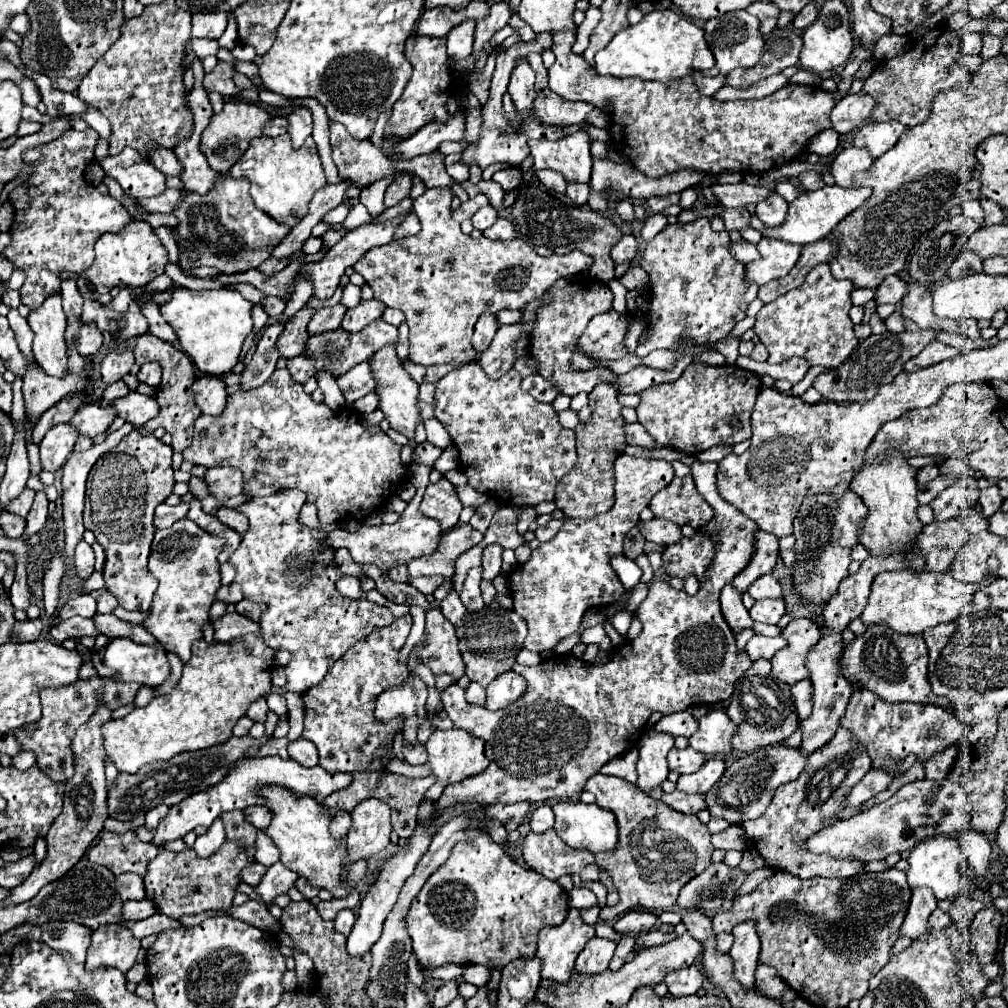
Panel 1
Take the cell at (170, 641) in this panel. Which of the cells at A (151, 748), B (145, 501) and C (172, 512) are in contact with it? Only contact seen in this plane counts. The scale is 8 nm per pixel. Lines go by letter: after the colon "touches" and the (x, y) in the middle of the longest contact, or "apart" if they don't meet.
A: touches (191, 648)
B: touches (150, 571)
C: touches (172, 523)

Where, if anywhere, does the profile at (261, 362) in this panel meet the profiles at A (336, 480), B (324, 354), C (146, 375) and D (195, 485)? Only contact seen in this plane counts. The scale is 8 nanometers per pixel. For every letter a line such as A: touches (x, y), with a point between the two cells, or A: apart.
A: touches (261, 384)
B: apart
C: apart
D: apart

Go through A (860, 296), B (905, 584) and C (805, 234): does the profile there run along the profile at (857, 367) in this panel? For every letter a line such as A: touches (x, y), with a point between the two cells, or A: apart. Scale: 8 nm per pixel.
A: apart
B: apart
C: apart

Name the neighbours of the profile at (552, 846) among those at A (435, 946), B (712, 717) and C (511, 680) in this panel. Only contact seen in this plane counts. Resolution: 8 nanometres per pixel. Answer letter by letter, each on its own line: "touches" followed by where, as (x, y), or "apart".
A: touches (542, 875)
B: apart
C: apart

